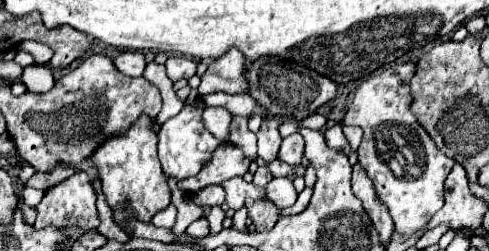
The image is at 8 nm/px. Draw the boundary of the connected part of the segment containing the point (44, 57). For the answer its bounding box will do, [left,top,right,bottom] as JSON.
[16,40,53,65]

